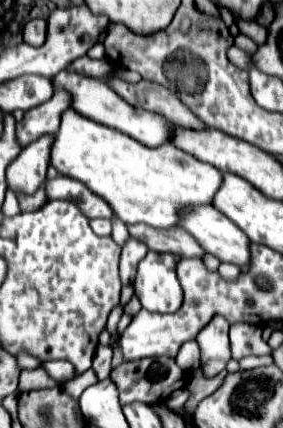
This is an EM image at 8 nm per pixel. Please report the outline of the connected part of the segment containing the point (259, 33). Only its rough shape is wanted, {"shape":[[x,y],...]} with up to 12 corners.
{"shape":[[255,20],[238,23],[240,32],[257,45],[267,39],[267,28]]}

